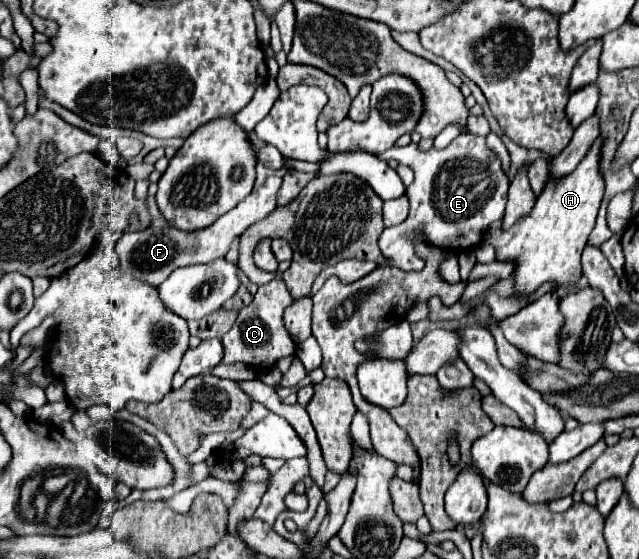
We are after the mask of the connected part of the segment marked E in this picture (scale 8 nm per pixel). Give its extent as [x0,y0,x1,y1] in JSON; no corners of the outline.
[375,132,509,272]

